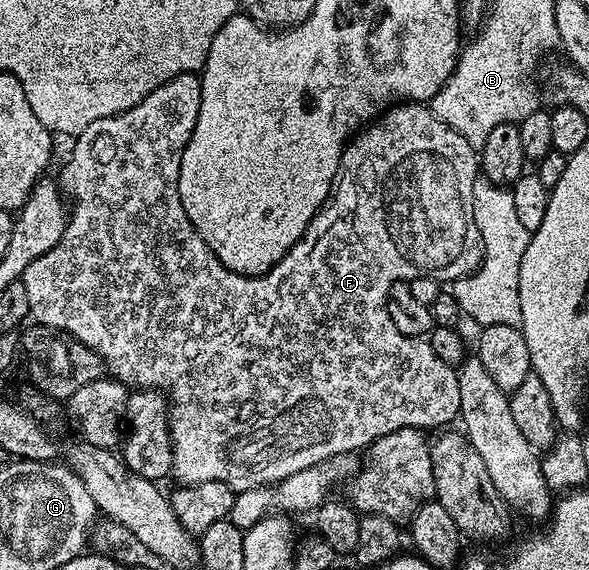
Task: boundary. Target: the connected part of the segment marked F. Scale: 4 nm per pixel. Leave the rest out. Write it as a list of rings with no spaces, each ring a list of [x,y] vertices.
[[[181,73],[173,77],[168,83],[156,87],[143,101],[136,103],[136,107],[132,107],[128,111],[117,113],[111,117],[96,119],[92,123],[88,123],[88,127],[84,127],[84,131],[73,138],[74,150],[71,151],[70,158],[67,159],[66,166],[62,169],[62,181],[60,180],[60,188],[63,194],[65,194],[67,198],[74,197],[74,205],[72,201],[72,208],[68,213],[66,230],[60,239],[60,243],[56,243],[56,247],[52,247],[52,251],[40,255],[38,259],[22,272],[20,278],[24,283],[24,291],[28,291],[30,317],[33,318],[37,324],[47,325],[53,329],[63,329],[66,333],[73,335],[80,343],[84,343],[90,349],[95,349],[102,357],[105,372],[109,374],[113,380],[121,381],[123,385],[133,387],[135,390],[157,389],[169,398],[172,404],[168,409],[168,424],[170,426],[170,440],[174,446],[172,477],[178,480],[175,482],[177,482],[179,486],[219,481],[235,491],[258,489],[261,485],[275,485],[277,481],[288,479],[288,475],[296,475],[296,471],[304,471],[313,465],[329,462],[331,459],[334,459],[329,457],[334,457],[337,453],[354,453],[357,449],[359,449],[359,451],[365,450],[376,439],[380,439],[384,435],[388,435],[397,429],[431,431],[430,429],[435,428],[434,430],[437,430],[439,427],[449,426],[446,425],[449,421],[457,422],[460,417],[460,383],[458,382],[457,368],[448,363],[444,363],[444,359],[440,359],[440,355],[436,355],[436,351],[432,351],[429,340],[420,337],[406,337],[400,331],[396,331],[396,323],[392,323],[392,315],[388,315],[388,291],[392,287],[392,283],[396,283],[397,281],[409,282],[414,277],[431,277],[440,283],[446,283],[446,281],[447,283],[453,283],[457,281],[458,278],[478,270],[478,264],[482,261],[482,236],[476,227],[474,212],[472,211],[474,183],[479,180],[480,177],[480,157],[476,149],[468,143],[467,139],[464,139],[462,135],[458,134],[456,130],[450,127],[448,123],[442,122],[425,104],[398,103],[393,107],[387,108],[385,113],[381,114],[373,123],[367,124],[365,128],[347,144],[346,148],[342,150],[342,167],[338,170],[332,196],[329,202],[322,206],[321,211],[310,220],[310,225],[306,228],[306,233],[286,252],[284,259],[280,259],[280,263],[276,263],[269,271],[263,273],[260,277],[245,277],[239,273],[233,273],[228,267],[224,267],[224,263],[220,263],[220,259],[216,259],[216,255],[212,255],[208,243],[204,243],[204,239],[200,239],[200,235],[192,227],[188,215],[184,215],[184,207],[180,203],[180,191],[178,190],[180,155],[184,155],[184,147],[188,147],[188,139],[196,127],[196,115],[200,115],[201,98],[201,76],[199,76],[198,73]]]

